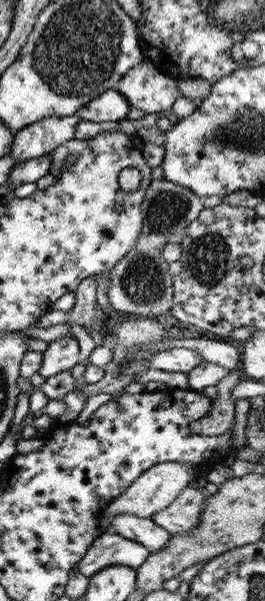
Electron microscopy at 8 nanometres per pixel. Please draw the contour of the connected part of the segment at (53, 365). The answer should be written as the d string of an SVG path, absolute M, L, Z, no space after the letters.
M64 337L50 341L42 353L42 365L36 371L44 378L51 377L77 364L79 348L75 337Z

